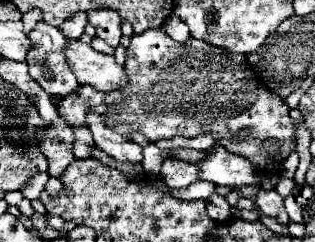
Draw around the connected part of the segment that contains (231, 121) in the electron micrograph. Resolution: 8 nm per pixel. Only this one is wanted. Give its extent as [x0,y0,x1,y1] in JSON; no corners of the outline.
[55,28,295,172]

